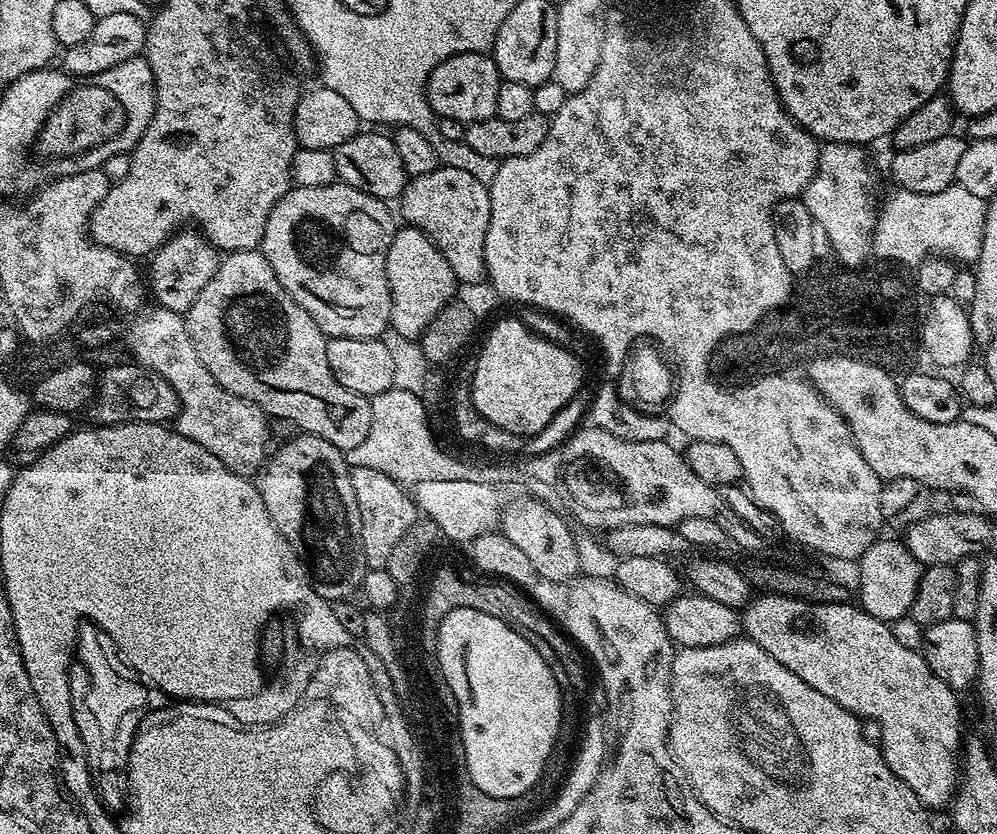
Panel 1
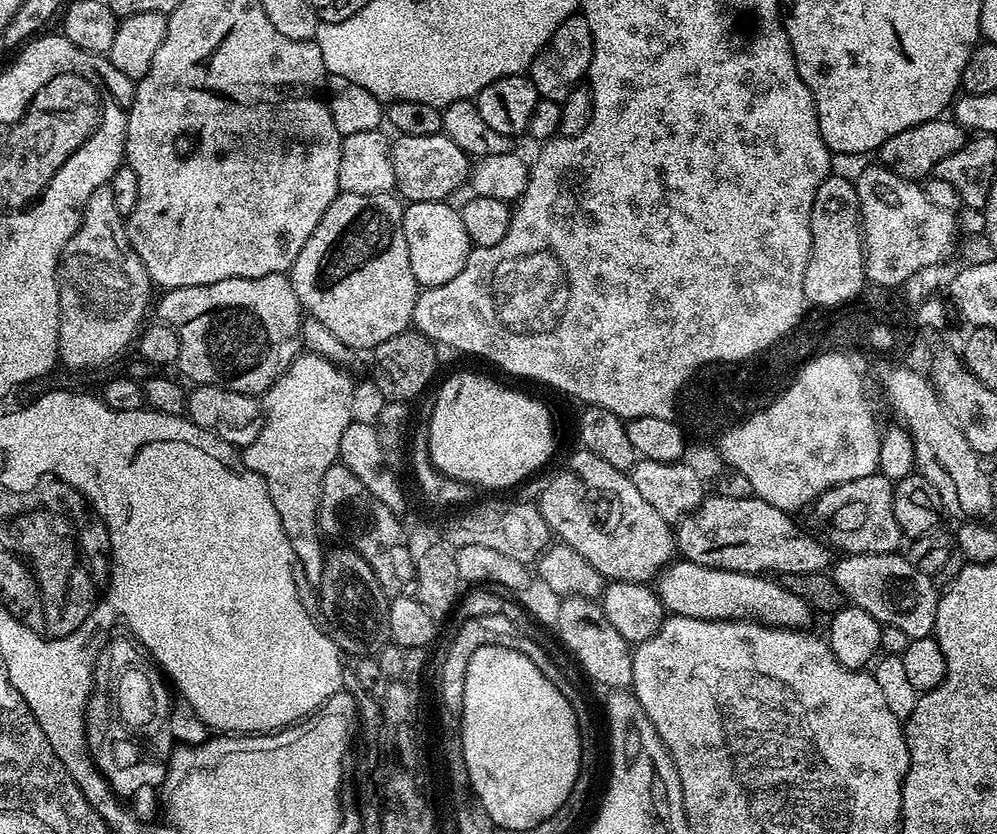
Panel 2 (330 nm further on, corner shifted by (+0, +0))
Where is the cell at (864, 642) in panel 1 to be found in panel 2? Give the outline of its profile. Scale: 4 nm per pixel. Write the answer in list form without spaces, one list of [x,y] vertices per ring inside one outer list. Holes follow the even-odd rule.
[[[680,558],[660,573],[658,595],[673,616],[695,620],[749,620],[793,630],[807,629],[808,619],[814,616],[808,601],[790,594],[783,583],[776,581],[775,584],[772,580],[775,579],[764,574],[752,576],[749,572],[707,568]]]

